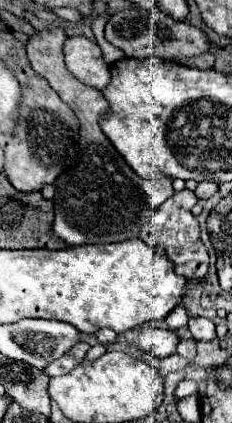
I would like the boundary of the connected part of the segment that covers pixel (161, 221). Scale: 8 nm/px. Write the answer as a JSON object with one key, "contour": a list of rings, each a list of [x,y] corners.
{"contour":[[[181,190],[175,192],[169,200],[165,200],[155,214],[145,222],[145,226],[141,228],[141,240],[147,242],[149,246],[157,248],[161,246],[169,258],[175,264],[177,274],[185,276],[185,278],[201,278],[207,274],[207,266],[209,266],[209,256],[207,256],[207,248],[203,246],[201,238],[199,238],[199,222],[197,218],[191,214],[191,208],[197,204],[197,196],[191,190]]]}

